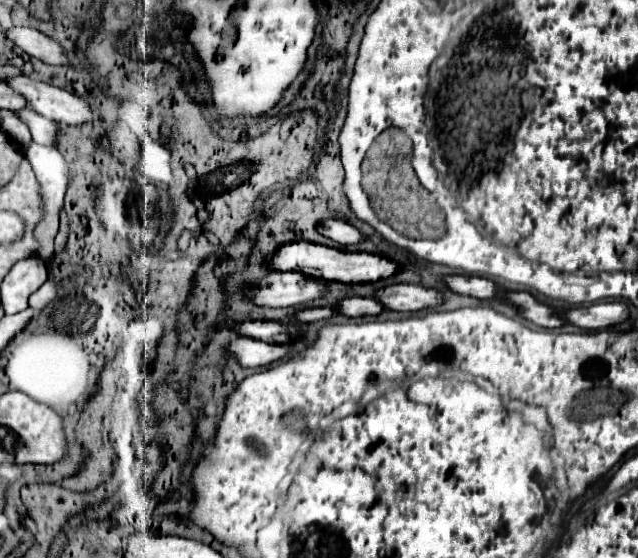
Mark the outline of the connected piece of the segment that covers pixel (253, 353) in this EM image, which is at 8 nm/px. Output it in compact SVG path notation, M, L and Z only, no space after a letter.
M237 337L229 343L229 351L235 355L235 359L243 367L261 367L275 361L281 361L289 355L287 345L277 343L265 343L251 337Z

